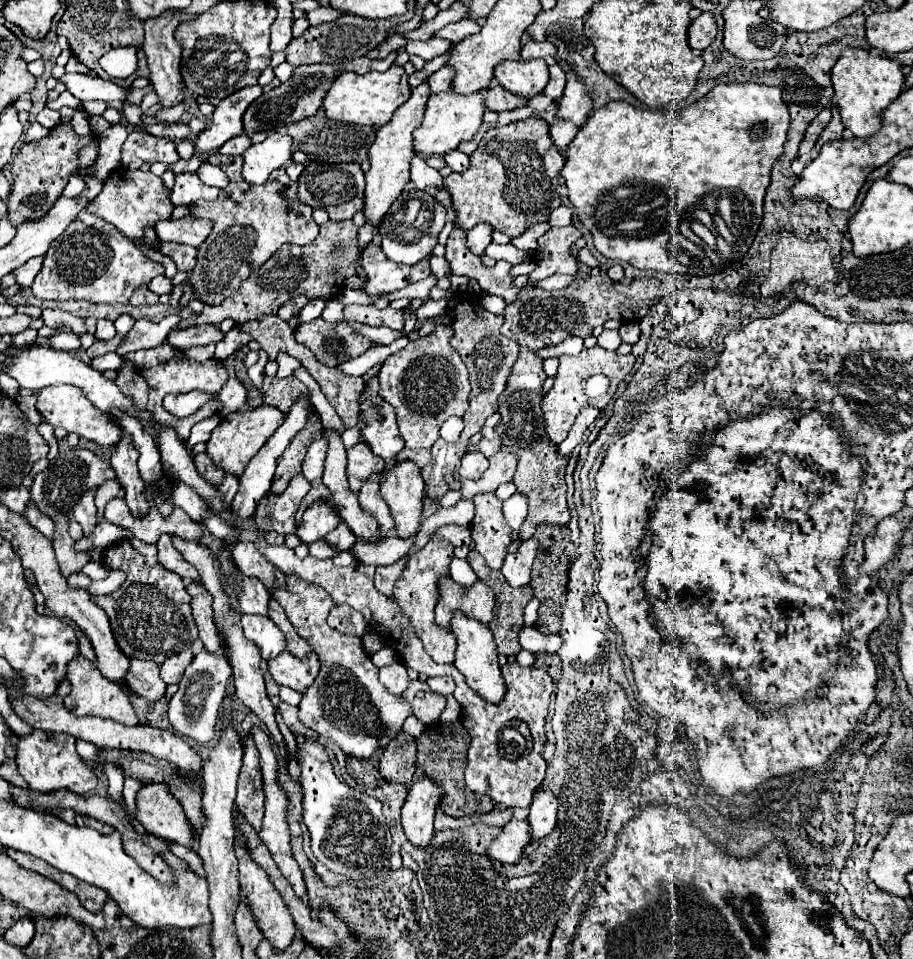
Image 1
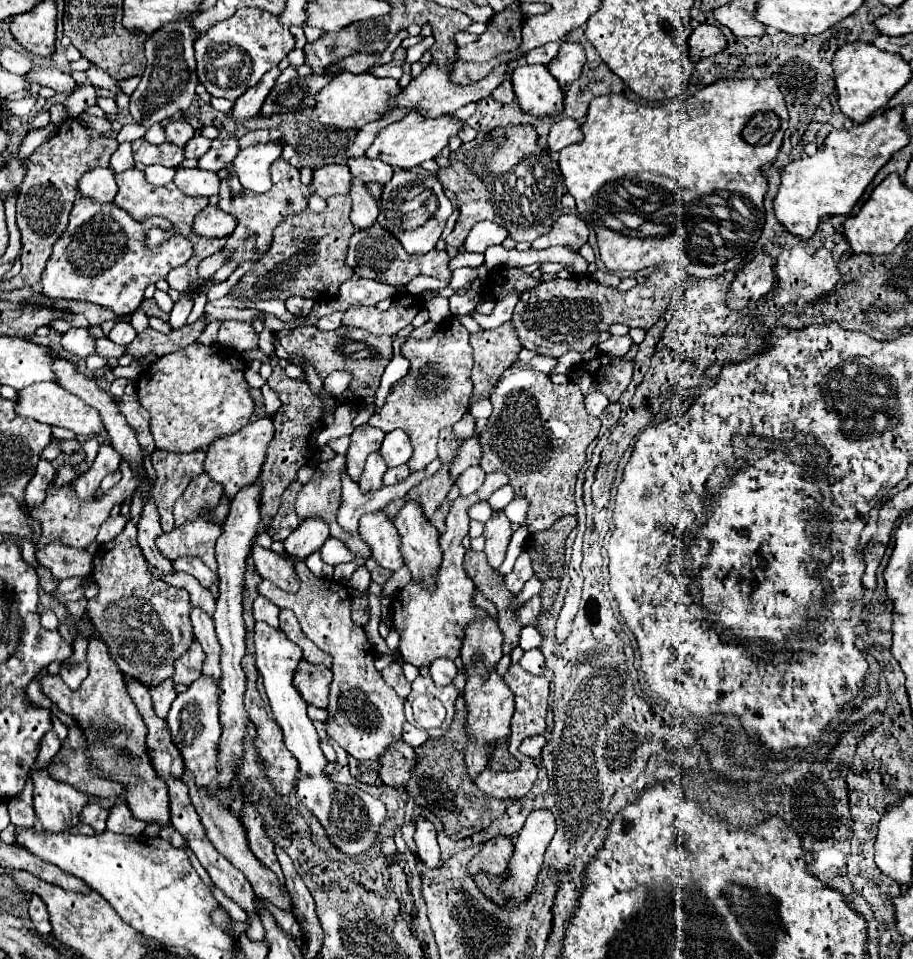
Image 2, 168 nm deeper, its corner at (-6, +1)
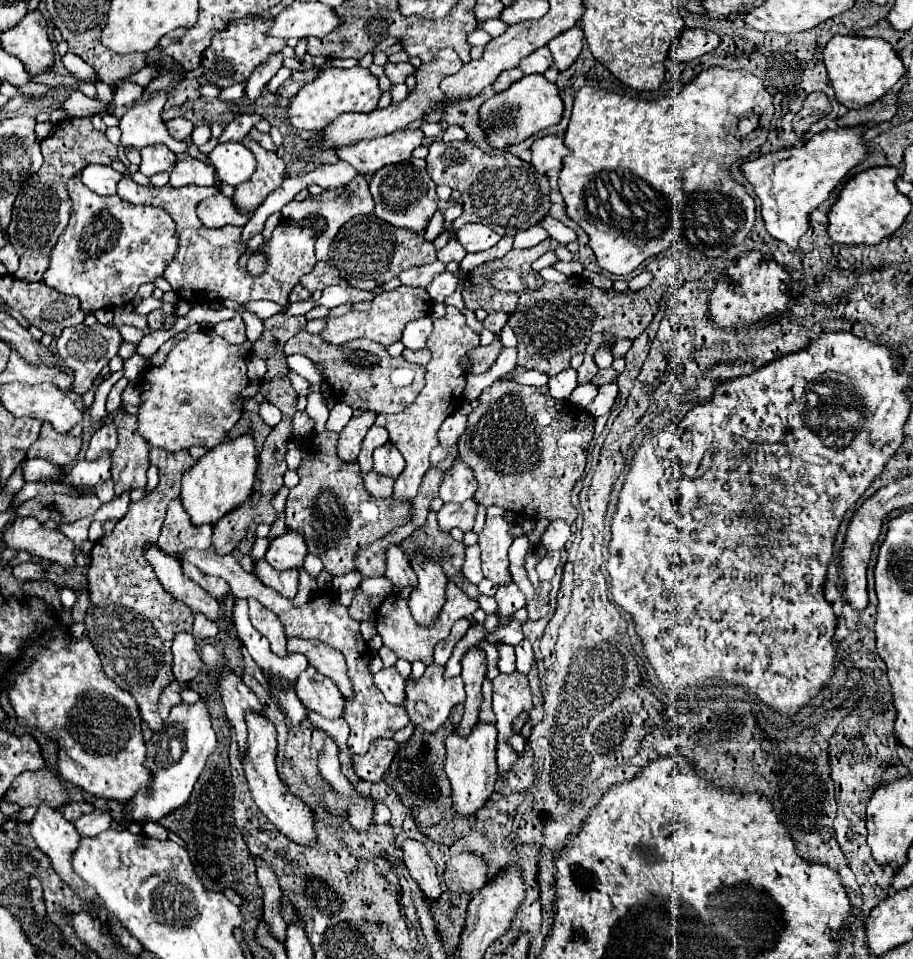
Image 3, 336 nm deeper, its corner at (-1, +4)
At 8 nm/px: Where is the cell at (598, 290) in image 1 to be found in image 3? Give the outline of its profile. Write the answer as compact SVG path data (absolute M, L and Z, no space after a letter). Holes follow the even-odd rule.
M662 256L650 260L648 270L652 274L652 282L630 296L624 296L616 290L600 290L582 276L570 278L562 284L544 282L542 288L530 290L515 271L504 269L492 273L491 283L494 288L515 292L520 296L518 308L514 316L510 316L510 324L514 326L518 338L518 366L554 376L570 366L574 354L586 352L586 346L596 332L604 334L604 342L608 338L634 340L636 336L640 336L654 318L660 296L664 296L670 286L670 278L676 278L676 274L680 272L680 264L670 256Z

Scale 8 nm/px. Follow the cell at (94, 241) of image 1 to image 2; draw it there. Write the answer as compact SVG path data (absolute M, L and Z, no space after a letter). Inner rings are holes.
M77 199L69 217L69 225L63 231L61 239L53 245L53 253L45 265L43 277L41 277L41 287L43 287L43 295L47 299L79 299L79 301L91 301L103 307L109 307L111 311L125 315L125 313L133 313L141 299L143 299L143 291L149 283L157 283L159 279L165 279L167 273L175 267L185 265L191 255L193 255L193 247L191 241L175 235L169 241L161 243L155 249L147 249L143 245L143 237L147 233L149 227L161 227L167 229L167 225L163 223L163 219L149 219L145 223L135 223L127 211L115 207L115 203L95 203L91 199Z

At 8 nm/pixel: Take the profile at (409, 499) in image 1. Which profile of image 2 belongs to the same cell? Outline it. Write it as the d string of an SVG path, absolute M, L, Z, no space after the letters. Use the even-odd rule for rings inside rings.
M409 499L401 511L393 517L401 535L401 555L411 569L413 581L423 581L425 587L433 587L433 573L441 563L439 531L425 517L421 503Z

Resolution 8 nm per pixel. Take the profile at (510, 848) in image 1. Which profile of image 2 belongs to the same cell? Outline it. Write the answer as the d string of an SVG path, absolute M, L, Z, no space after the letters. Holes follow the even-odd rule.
M499 835L499 837L489 839L481 847L481 851L473 857L471 867L469 867L471 875L477 875L479 871L485 871L489 875L503 875L509 867L513 851L515 851L513 837Z

